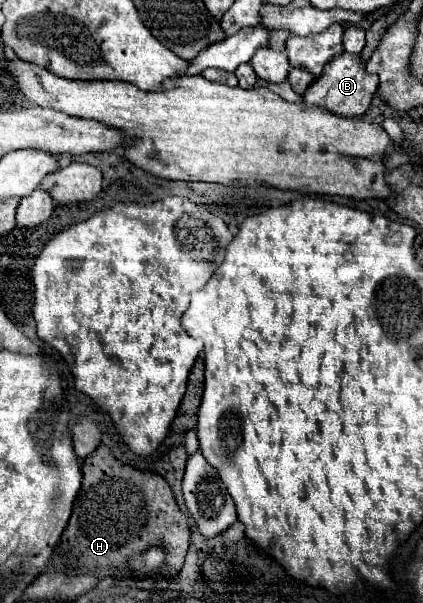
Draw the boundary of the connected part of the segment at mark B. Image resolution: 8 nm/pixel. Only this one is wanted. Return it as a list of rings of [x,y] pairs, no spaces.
[[[344,52],[336,60],[332,60],[328,64],[328,68],[324,68],[324,72],[318,80],[314,80],[310,84],[310,88],[302,96],[302,102],[306,106],[324,108],[342,118],[358,118],[368,110],[370,100],[376,94],[376,88],[378,88],[378,78],[364,72],[364,62],[358,56]]]

